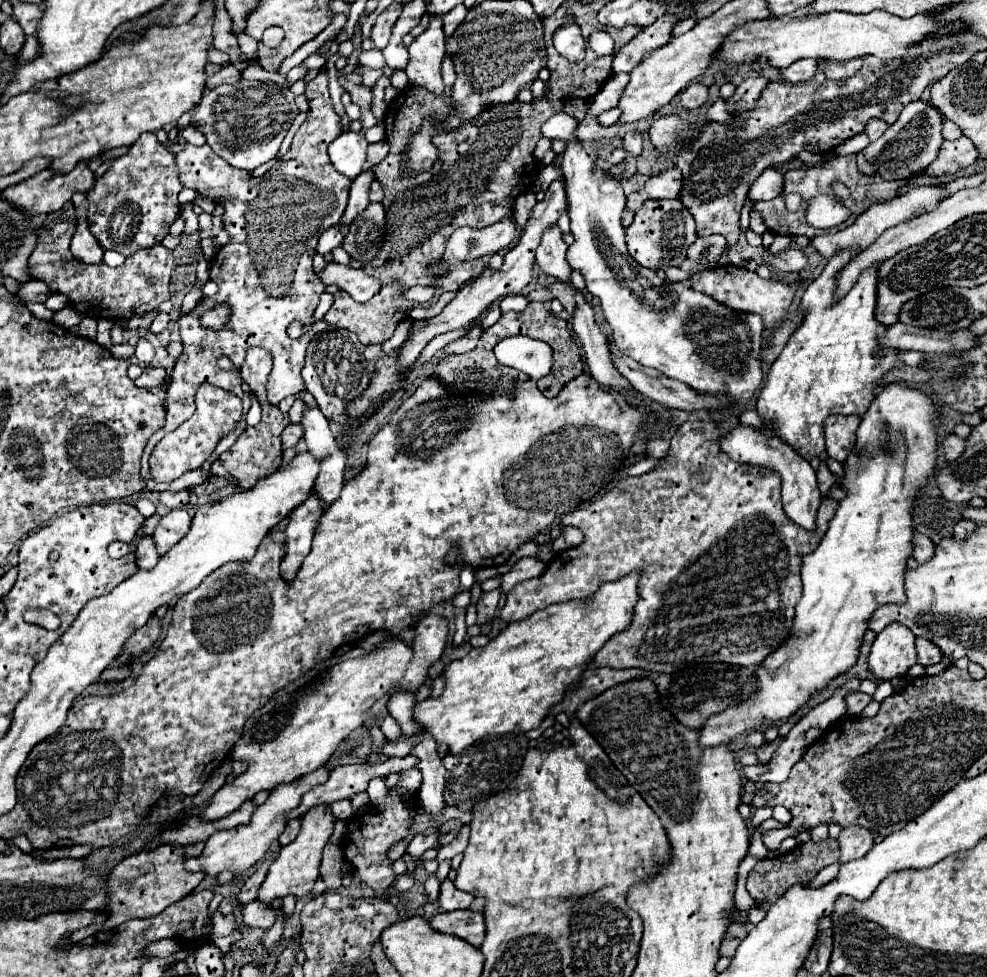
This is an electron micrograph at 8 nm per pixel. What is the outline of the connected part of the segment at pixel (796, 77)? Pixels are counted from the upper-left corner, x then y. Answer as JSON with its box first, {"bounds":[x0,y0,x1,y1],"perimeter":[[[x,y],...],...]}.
{"bounds":[781,59,819,83],"perimeter":[[[799,59],[793,65],[789,65],[787,69],[781,71],[781,75],[789,81],[789,83],[805,83],[809,79],[813,79],[817,75],[819,67],[815,59]]]}

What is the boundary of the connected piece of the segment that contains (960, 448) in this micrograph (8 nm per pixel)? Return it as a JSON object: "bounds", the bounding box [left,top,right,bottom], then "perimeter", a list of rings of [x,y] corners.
{"bounds":[941,435,965,461],"perimeter":[[[949,435],[943,443],[941,443],[941,449],[947,457],[947,461],[957,461],[961,457],[961,453],[965,451],[965,441],[959,439],[957,435]]]}

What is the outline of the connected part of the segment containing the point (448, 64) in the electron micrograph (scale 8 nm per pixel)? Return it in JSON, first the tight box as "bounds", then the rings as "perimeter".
{"bounds":[443,57,455,93],"perimeter":[[[447,57],[445,61],[443,61],[443,77],[445,77],[445,85],[447,85],[447,91],[451,93],[451,89],[453,89],[453,83],[455,83],[455,67],[453,67],[453,61]]]}

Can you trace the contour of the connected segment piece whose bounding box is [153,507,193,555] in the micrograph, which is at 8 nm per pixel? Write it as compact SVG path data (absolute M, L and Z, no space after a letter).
M181 507L181 509L173 509L169 515L165 515L161 519L161 523L155 529L153 541L157 547L159 555L165 555L173 545L177 545L191 529L191 515Z

